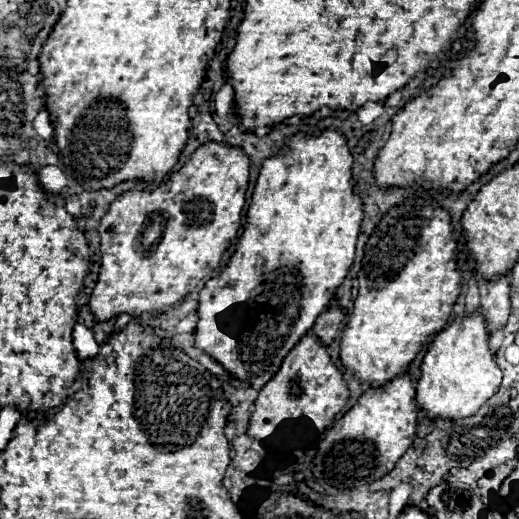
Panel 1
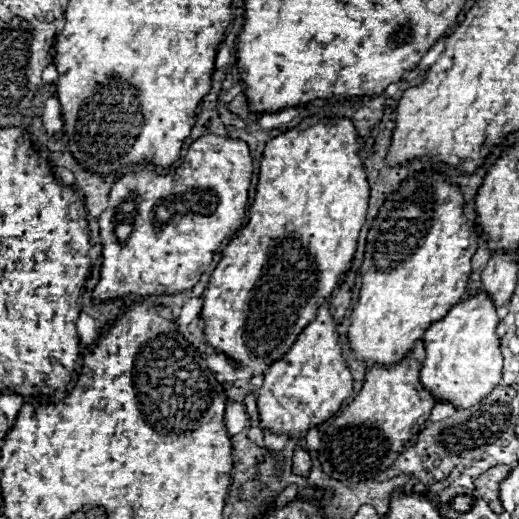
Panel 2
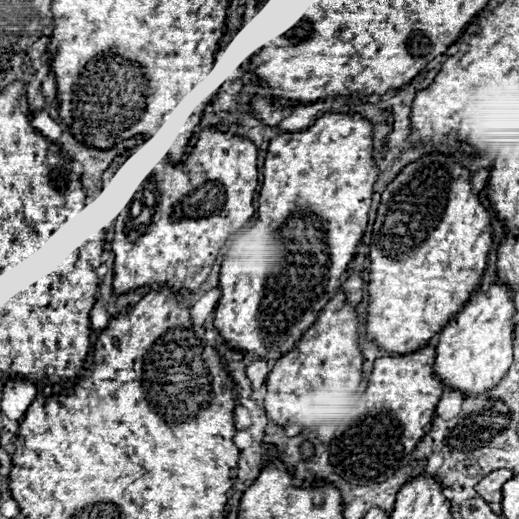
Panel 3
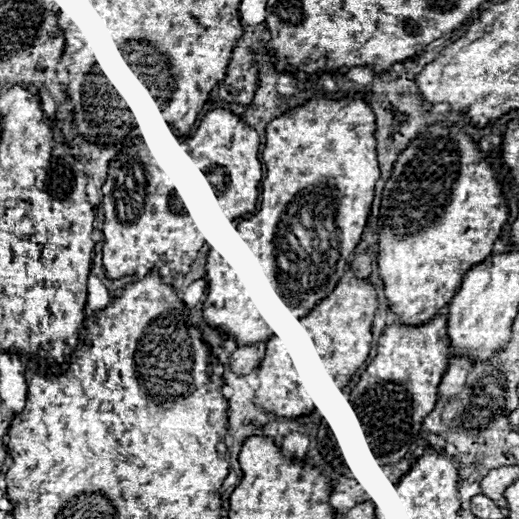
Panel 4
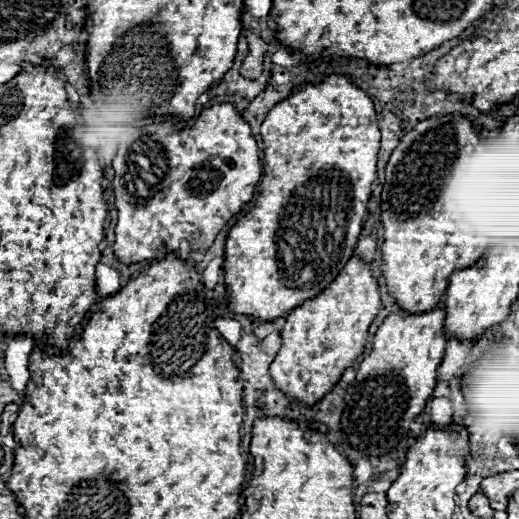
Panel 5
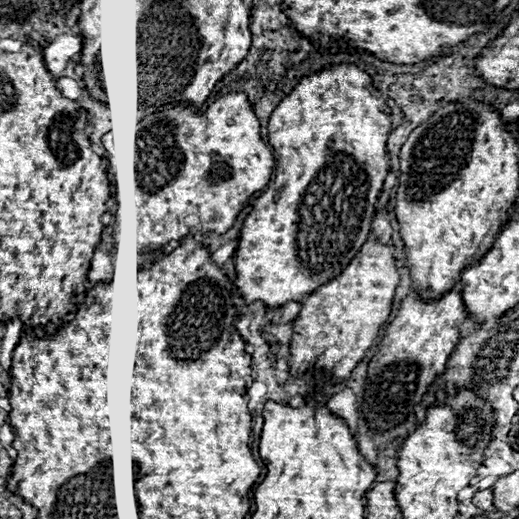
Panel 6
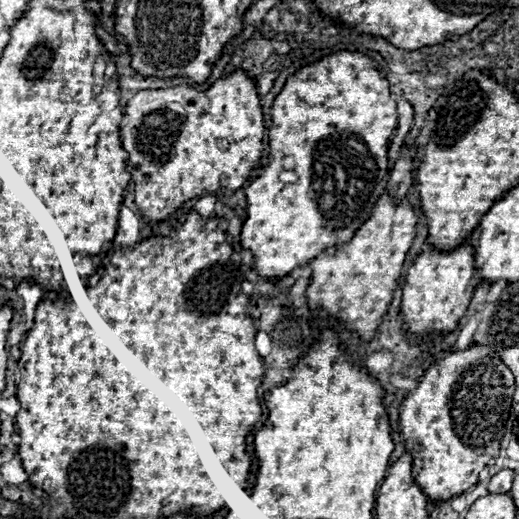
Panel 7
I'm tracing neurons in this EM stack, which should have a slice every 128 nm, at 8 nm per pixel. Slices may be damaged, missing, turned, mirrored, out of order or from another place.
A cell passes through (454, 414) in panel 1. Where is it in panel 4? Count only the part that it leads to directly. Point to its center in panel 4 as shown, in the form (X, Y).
(481, 321)

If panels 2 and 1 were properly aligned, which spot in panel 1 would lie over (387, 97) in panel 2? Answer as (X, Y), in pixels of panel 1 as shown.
(387, 97)

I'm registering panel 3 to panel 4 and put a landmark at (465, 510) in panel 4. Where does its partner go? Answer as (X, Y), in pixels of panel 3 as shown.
(463, 516)

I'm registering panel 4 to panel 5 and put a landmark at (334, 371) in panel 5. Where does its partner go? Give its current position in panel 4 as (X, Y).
(344, 365)

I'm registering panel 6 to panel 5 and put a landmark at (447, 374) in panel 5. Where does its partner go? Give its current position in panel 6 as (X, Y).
(455, 374)

